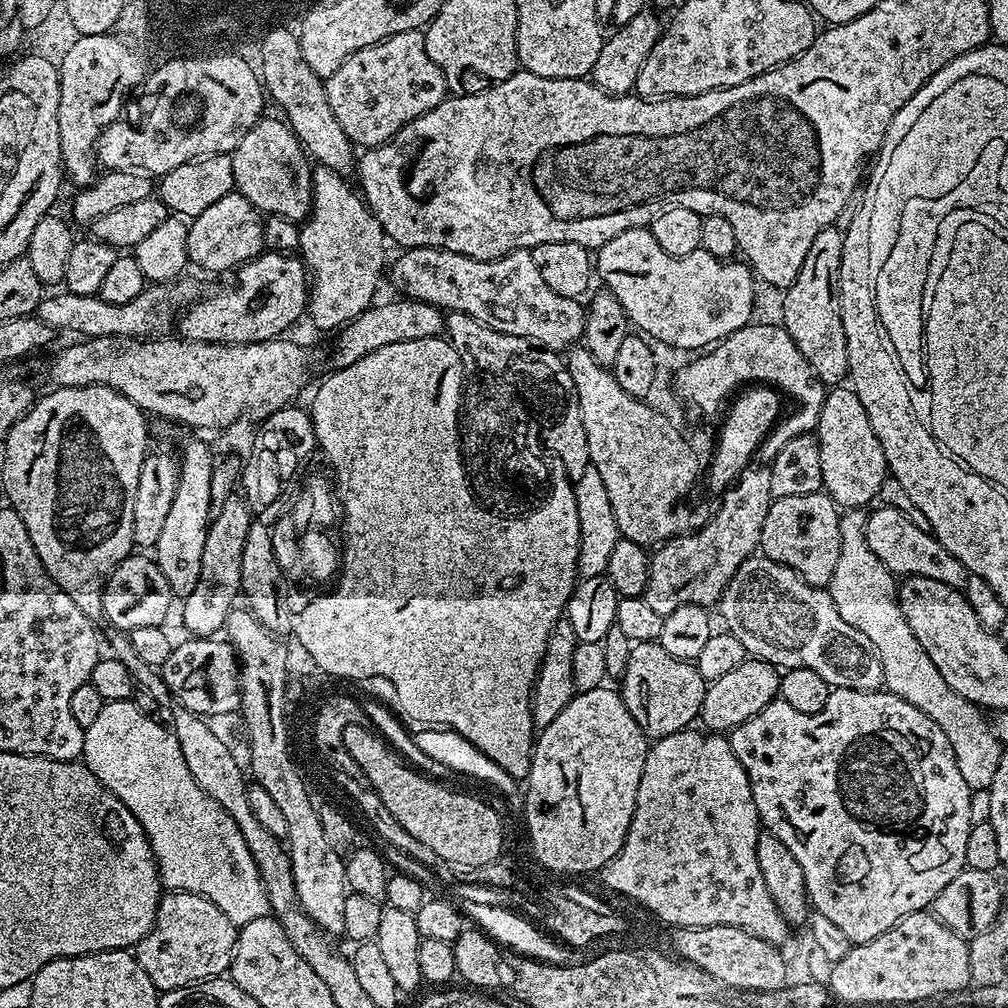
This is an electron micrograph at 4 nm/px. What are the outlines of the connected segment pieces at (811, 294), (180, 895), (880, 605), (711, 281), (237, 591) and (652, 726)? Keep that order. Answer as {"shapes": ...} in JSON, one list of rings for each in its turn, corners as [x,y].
{"shapes":[[[[823,228],[814,238],[810,246],[810,254],[806,254],[806,262],[802,262],[802,270],[798,270],[798,278],[783,293],[784,320],[782,326],[794,338],[798,350],[802,350],[802,358],[810,362],[814,374],[825,386],[840,386],[849,379],[848,351],[846,350],[846,334],[842,330],[842,318],[838,306],[839,259],[842,258],[840,237],[832,228]]],[[[172,890],[163,897],[155,928],[152,929],[151,934],[135,945],[134,955],[136,963],[142,966],[142,970],[150,978],[153,989],[163,993],[197,984],[200,980],[223,977],[232,967],[232,959],[236,954],[237,935],[237,925],[232,924],[230,918],[226,918],[226,914],[222,914],[222,910],[214,906],[214,902],[198,894]]],[[[860,509],[860,516],[852,516],[852,520],[848,520],[848,528],[839,528],[844,530],[840,535],[840,543],[844,548],[839,548],[837,565],[834,568],[834,575],[828,587],[831,594],[831,600],[838,609],[838,614],[850,626],[854,626],[860,633],[865,634],[870,639],[872,647],[881,661],[884,659],[884,648],[922,648],[918,640],[914,637],[914,632],[906,622],[905,615],[902,614],[897,579],[892,575],[887,567],[881,562],[876,554],[869,548],[869,544],[865,540],[865,522],[868,514],[865,509]]],[[[642,227],[631,228],[610,238],[610,242],[606,242],[595,253],[594,268],[599,279],[600,276],[604,279],[603,287],[616,296],[624,307],[629,321],[635,327],[637,324],[641,328],[637,329],[645,337],[653,341],[661,340],[672,348],[704,350],[734,334],[738,327],[736,312],[744,316],[756,304],[757,281],[754,279],[754,273],[747,263],[737,260],[736,258],[723,260],[702,247],[688,256],[671,256],[666,254],[666,250],[662,250],[662,246],[658,246],[651,231],[647,227]]],[[[234,494],[226,498],[222,510],[211,517],[206,534],[206,550],[202,550],[202,574],[198,586],[183,597],[185,633],[196,638],[212,638],[219,628],[228,623],[228,613],[233,611],[232,604],[241,595],[240,579],[242,578],[242,550],[246,547],[246,536],[250,534],[250,526],[254,513],[243,495]]],[[[651,640],[641,644],[632,644],[629,661],[618,684],[620,696],[626,702],[626,710],[634,714],[634,722],[655,742],[675,732],[683,732],[691,720],[700,715],[704,701],[706,681],[690,660],[679,660],[674,654],[666,654],[659,642]]]]}

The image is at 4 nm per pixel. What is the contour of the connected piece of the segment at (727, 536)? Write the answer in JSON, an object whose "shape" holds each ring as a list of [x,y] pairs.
{"shape":[[[749,466],[719,497],[720,509],[711,513],[708,523],[691,534],[681,534],[664,541],[651,553],[649,580],[643,598],[657,614],[668,616],[680,606],[697,604],[706,609],[719,605],[730,578],[742,562],[757,555],[762,522],[774,499],[770,490],[771,467]]]}

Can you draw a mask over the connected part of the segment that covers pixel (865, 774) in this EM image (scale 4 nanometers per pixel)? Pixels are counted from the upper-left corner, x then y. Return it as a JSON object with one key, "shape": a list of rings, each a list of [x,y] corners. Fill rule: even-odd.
{"shape":[[[834,688],[830,698],[826,698],[826,706],[822,706],[818,714],[802,714],[785,700],[777,698],[771,700],[761,712],[754,714],[754,718],[733,728],[730,739],[738,762],[750,778],[750,790],[754,794],[754,806],[760,815],[761,825],[778,838],[794,854],[795,861],[802,866],[805,890],[811,907],[830,918],[830,922],[834,922],[852,944],[870,942],[878,938],[878,934],[886,934],[886,930],[890,930],[890,926],[906,918],[906,914],[925,911],[939,891],[965,869],[966,838],[974,823],[972,817],[974,790],[966,786],[966,778],[962,778],[958,771],[958,762],[954,762],[950,738],[942,734],[942,726],[935,724],[929,716],[922,714],[922,710],[918,710],[894,693],[887,690],[867,692],[853,688]]]}

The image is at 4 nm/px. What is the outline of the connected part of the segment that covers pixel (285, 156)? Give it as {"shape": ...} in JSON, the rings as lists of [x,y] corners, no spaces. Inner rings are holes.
{"shape":[[[261,118],[230,153],[234,188],[255,206],[257,212],[300,222],[310,211],[310,168],[304,165],[305,153],[298,147],[287,123],[275,119]]]}

